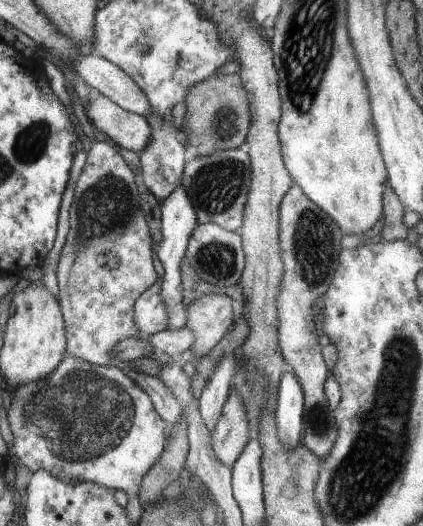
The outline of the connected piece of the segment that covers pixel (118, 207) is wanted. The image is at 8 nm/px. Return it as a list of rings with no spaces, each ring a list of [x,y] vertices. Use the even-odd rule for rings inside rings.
[[[93,140],[87,153],[86,164],[84,164],[78,182],[76,182],[69,210],[70,228],[57,268],[59,284],[57,298],[65,322],[66,352],[83,358],[86,362],[118,367],[126,374],[132,374],[132,377],[135,377],[134,382],[151,398],[154,410],[171,426],[183,412],[178,398],[170,394],[168,386],[160,378],[136,372],[132,368],[132,361],[120,360],[120,358],[116,358],[116,354],[112,354],[117,342],[132,336],[132,334],[140,335],[140,330],[135,328],[134,302],[144,294],[149,286],[152,286],[152,283],[160,278],[155,270],[159,265],[153,250],[153,241],[150,238],[150,228],[148,228],[148,222],[142,214],[142,204],[138,188],[136,188],[135,176],[122,155],[114,147],[106,141]]]

